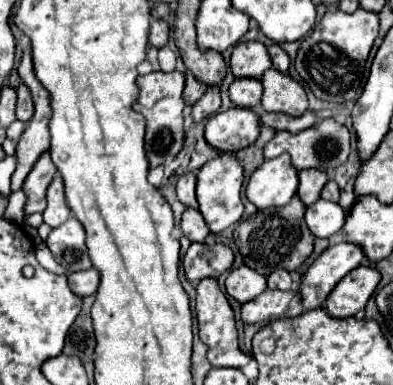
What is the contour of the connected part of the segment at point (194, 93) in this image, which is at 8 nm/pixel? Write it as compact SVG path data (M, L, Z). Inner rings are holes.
M187 72L187 86L185 86L185 92L183 92L185 102L195 104L201 98L201 94L205 94L205 90L207 90L207 84L201 84L191 72Z

